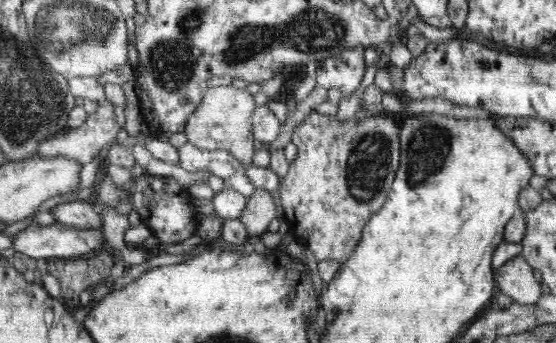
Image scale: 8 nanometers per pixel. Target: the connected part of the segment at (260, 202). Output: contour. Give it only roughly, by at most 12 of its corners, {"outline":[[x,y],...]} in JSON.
{"outline":[[262,188],[247,198],[238,217],[250,239],[266,233],[276,204]]}

